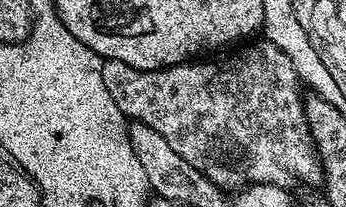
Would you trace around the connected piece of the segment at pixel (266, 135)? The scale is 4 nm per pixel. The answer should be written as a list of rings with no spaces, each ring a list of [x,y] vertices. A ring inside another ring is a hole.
[[[260,41],[249,51],[240,51],[221,63],[189,61],[175,67],[161,67],[159,71],[139,71],[126,61],[107,60],[104,64],[106,89],[129,120],[150,125],[156,133],[166,137],[166,145],[194,169],[213,173],[223,159],[229,159],[236,171],[249,184],[273,183],[275,187],[292,189],[296,182],[323,184],[324,167],[312,142],[308,118],[304,112],[305,96],[300,95],[302,80],[296,64],[282,49],[267,41]]]

